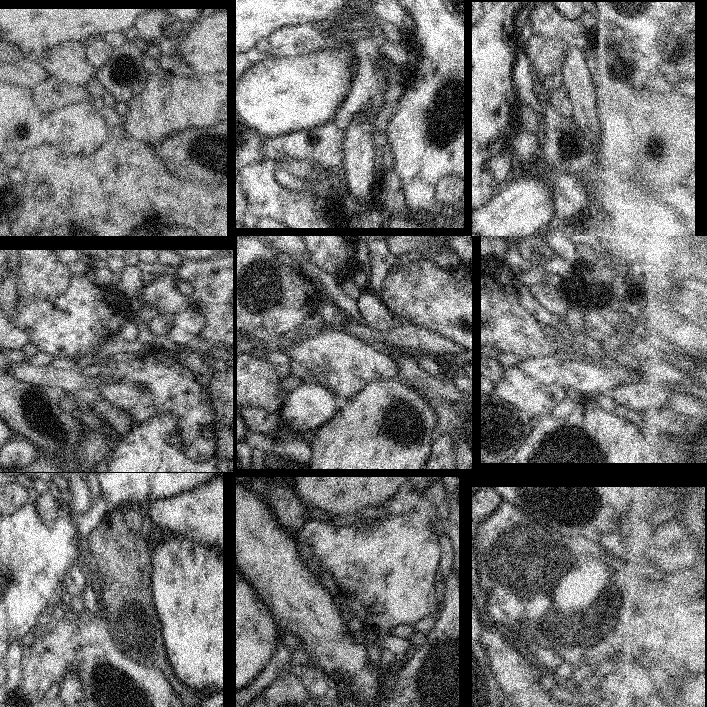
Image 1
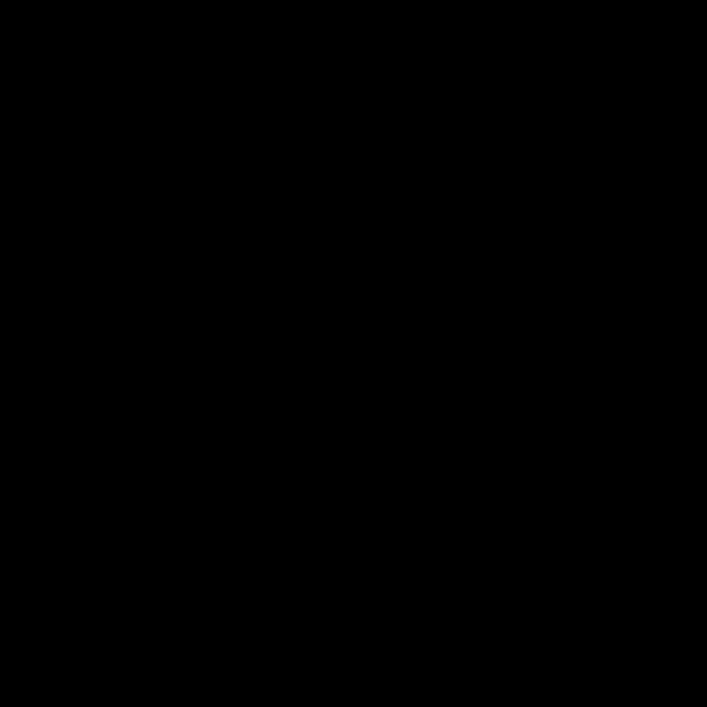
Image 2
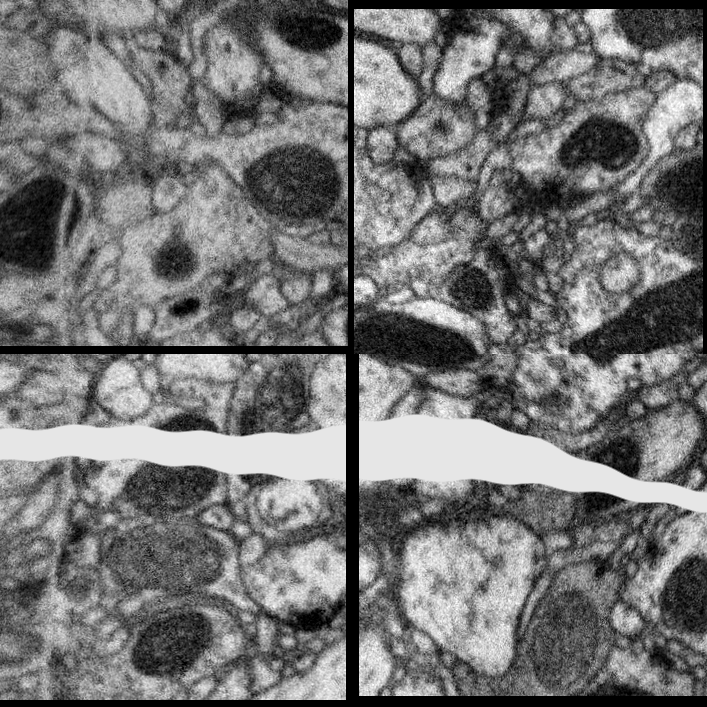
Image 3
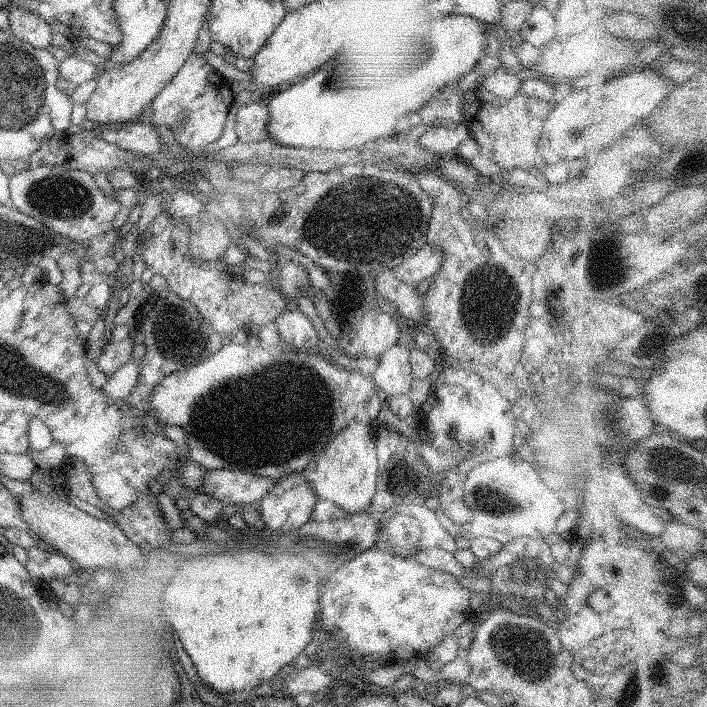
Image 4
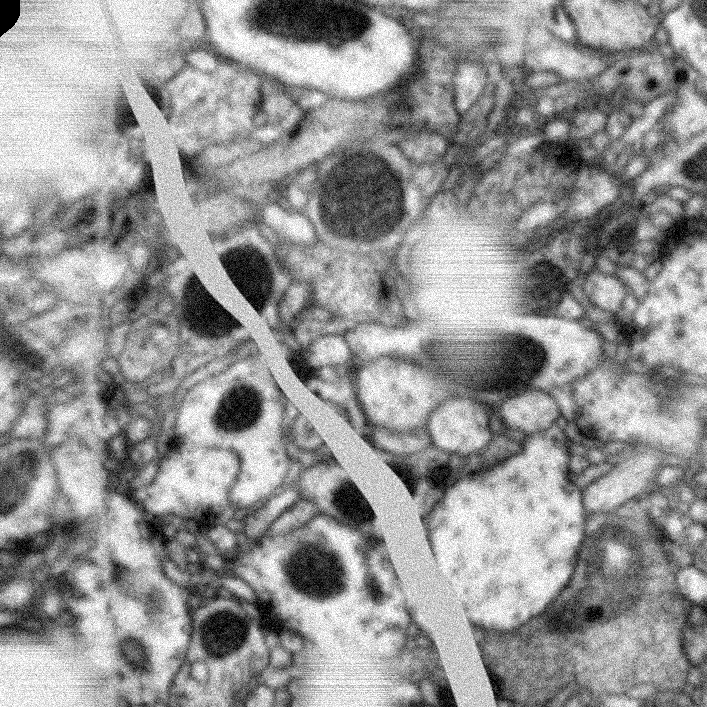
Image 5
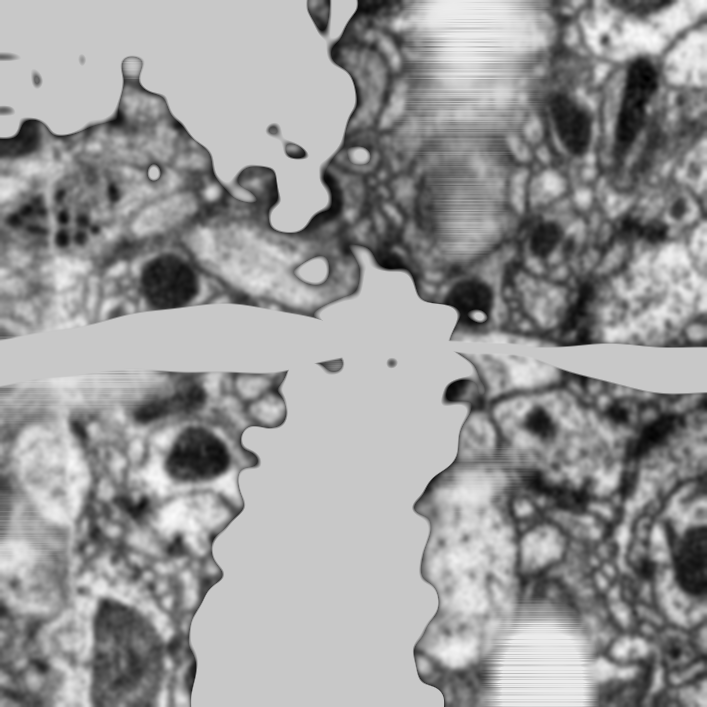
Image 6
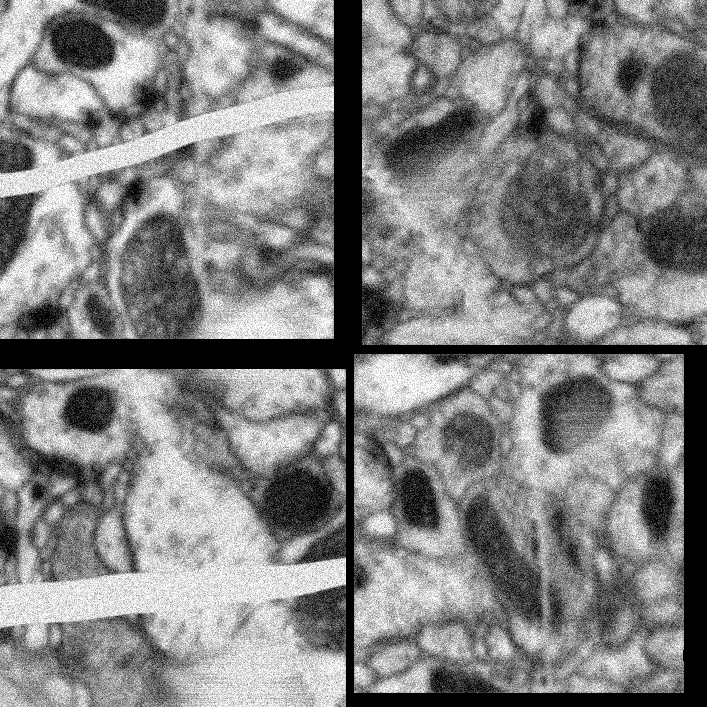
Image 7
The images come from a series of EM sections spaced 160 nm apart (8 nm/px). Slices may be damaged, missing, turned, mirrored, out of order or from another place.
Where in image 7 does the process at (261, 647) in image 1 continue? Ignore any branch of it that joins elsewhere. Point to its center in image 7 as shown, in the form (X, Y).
(193, 533)

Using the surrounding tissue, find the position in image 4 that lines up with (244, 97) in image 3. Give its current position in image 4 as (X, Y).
(425, 139)

